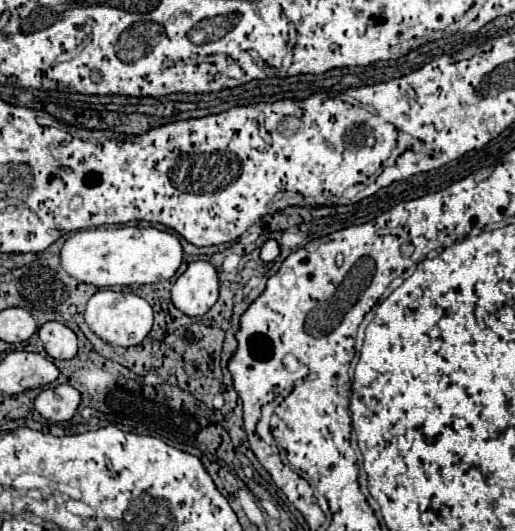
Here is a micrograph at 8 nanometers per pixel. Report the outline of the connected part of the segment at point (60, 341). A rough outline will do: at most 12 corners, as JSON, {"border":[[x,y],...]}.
{"border":[[61,322],[39,330],[45,352],[55,360],[77,354],[77,336]]}

